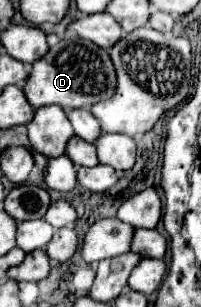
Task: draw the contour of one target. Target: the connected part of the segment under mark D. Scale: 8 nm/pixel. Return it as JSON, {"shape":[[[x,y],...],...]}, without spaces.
{"shape":[[[60,40],[40,60],[32,64],[26,86],[22,88],[32,108],[58,104],[64,110],[90,108],[100,100],[108,100],[116,88],[116,74],[108,50],[88,44],[88,40]]]}

